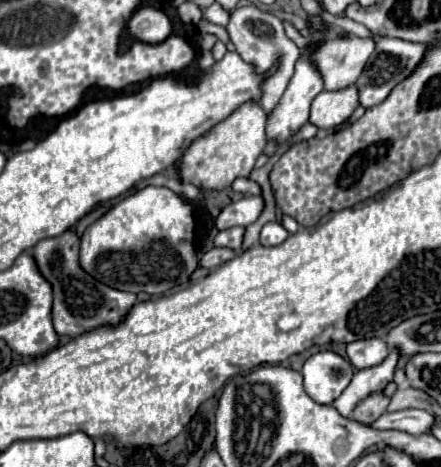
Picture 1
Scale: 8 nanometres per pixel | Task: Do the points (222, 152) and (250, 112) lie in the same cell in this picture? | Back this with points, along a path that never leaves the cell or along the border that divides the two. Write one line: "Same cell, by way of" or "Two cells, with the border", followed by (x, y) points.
Same cell, by way of (227, 150), (255, 126)

